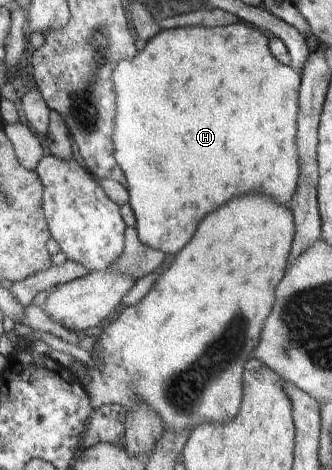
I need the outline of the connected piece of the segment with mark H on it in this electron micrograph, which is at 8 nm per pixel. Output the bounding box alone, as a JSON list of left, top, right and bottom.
[114,22,300,256]

